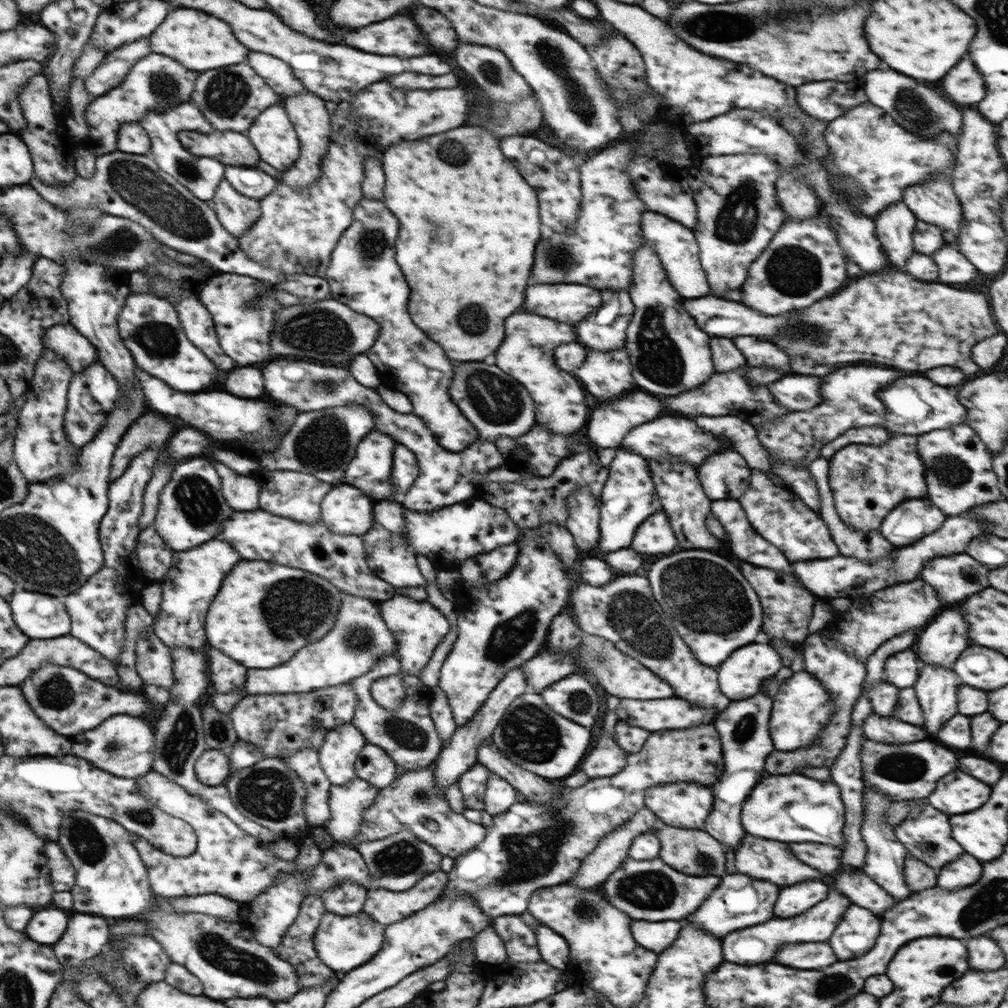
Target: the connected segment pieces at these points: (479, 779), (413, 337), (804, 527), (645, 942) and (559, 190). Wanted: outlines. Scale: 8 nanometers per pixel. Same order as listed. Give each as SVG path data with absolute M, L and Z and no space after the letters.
M474 763L468 771L460 775L458 787L462 791L465 808L472 810L484 810L486 782L490 778L491 770L488 770L483 764Z
M363 196L354 207L352 224L344 230L332 251L324 278L331 288L330 298L370 316L380 325L376 342L364 356L375 365L381 384L410 399L413 414L425 421L444 449L461 451L478 439L478 432L449 394L455 362L450 362L444 350L410 320L406 308L410 288L394 256L398 226L398 218L382 200Z
M754 470L750 475L748 489L738 500L746 510L746 518L754 526L760 536L768 542L776 544L782 554L790 560L812 560L812 558L832 558L841 554L836 548L829 528L824 520L820 520L819 512L814 512L800 497L786 486L773 482L766 472Z
M670 920L660 922L633 921L631 933L640 946L646 950L661 953L678 938L678 930L680 930L678 924L680 924L679 921L670 922Z
M506 136L502 138L502 154L518 166L518 172L532 184L532 188L538 194L540 200L540 218L542 224L546 224L557 234L564 234L570 228L574 228L576 218L580 214L580 177L578 159L570 158L568 154L560 152L558 148L552 148L536 138L524 138L524 136Z

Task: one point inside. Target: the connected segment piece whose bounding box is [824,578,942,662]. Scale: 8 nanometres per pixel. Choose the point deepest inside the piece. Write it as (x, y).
(903, 608)

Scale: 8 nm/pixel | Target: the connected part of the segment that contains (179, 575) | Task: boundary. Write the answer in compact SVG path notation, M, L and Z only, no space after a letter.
M212 539L192 550L175 552L172 568L160 581L162 586L162 602L160 610L154 617L154 630L157 638L170 650L174 647L190 647L190 649L206 649L205 624L206 612L214 596L218 594L226 574L240 562L240 554L229 542Z

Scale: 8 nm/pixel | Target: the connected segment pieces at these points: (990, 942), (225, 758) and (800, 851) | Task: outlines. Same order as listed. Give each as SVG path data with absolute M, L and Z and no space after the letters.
M976 936L966 942L968 954L970 954L970 968L991 972L1005 967L1006 957L1000 945L988 936Z
M208 748L198 757L196 774L197 778L208 786L224 784L232 774L228 753Z
M794 844L790 846L798 860L806 862L808 866L820 872L834 872L841 869L843 850L828 844Z

